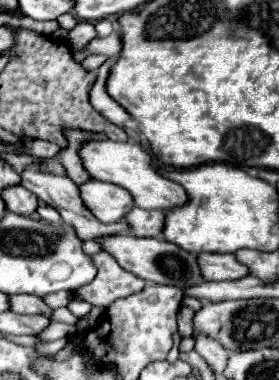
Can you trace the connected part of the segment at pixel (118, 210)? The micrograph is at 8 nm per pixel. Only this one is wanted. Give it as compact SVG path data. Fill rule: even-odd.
M92 180L80 186L84 204L100 222L118 222L134 206L132 194L116 184Z

